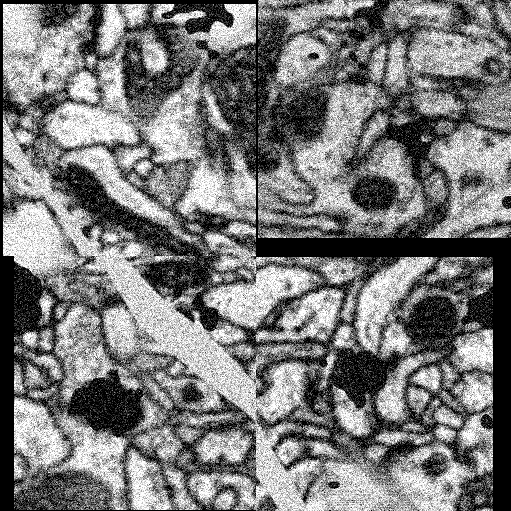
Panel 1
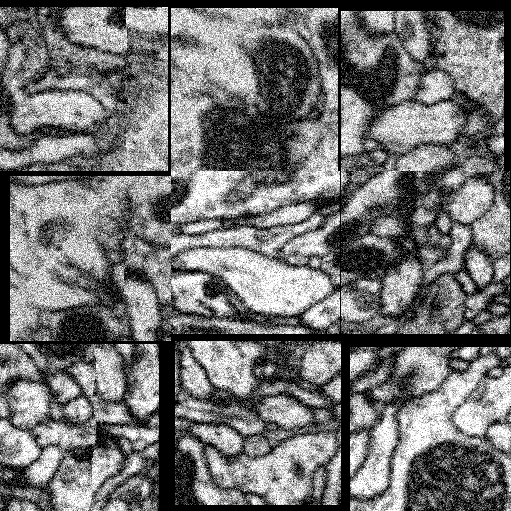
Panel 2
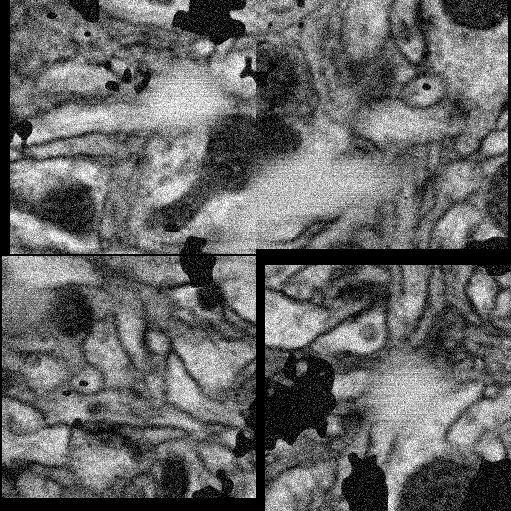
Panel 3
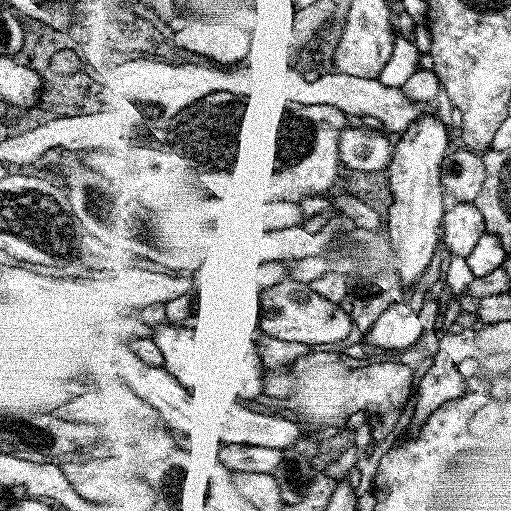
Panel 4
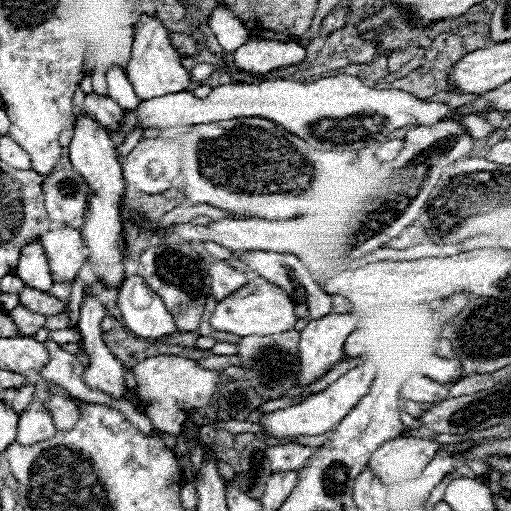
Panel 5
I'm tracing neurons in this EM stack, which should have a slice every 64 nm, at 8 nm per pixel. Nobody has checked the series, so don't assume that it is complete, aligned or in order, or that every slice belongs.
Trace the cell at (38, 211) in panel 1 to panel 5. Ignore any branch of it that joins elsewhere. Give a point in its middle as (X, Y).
(63, 246)

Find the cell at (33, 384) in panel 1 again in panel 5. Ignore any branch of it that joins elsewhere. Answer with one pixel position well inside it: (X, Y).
(105, 497)

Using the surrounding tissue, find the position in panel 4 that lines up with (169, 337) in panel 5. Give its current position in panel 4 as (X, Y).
(383, 343)

